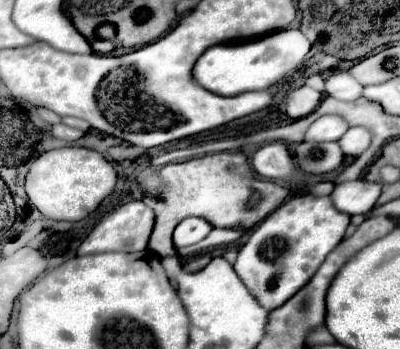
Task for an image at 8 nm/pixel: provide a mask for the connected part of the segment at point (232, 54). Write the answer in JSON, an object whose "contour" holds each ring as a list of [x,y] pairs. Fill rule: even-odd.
{"contour":[[[299,29],[275,31],[273,35],[237,45],[213,45],[197,59],[193,67],[193,77],[201,87],[225,97],[233,97],[245,91],[261,91],[275,85],[289,71],[297,69],[309,49],[311,43]]]}

